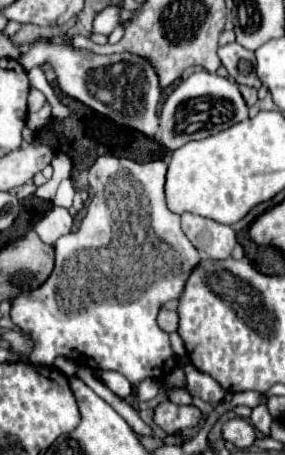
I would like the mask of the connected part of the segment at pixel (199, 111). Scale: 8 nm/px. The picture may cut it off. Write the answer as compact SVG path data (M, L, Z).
M207 70L193 72L187 80L183 80L173 94L165 100L161 110L161 144L167 150L177 150L193 140L203 140L213 136L237 122L247 120L249 106L245 104L239 88L229 78L211 74Z

